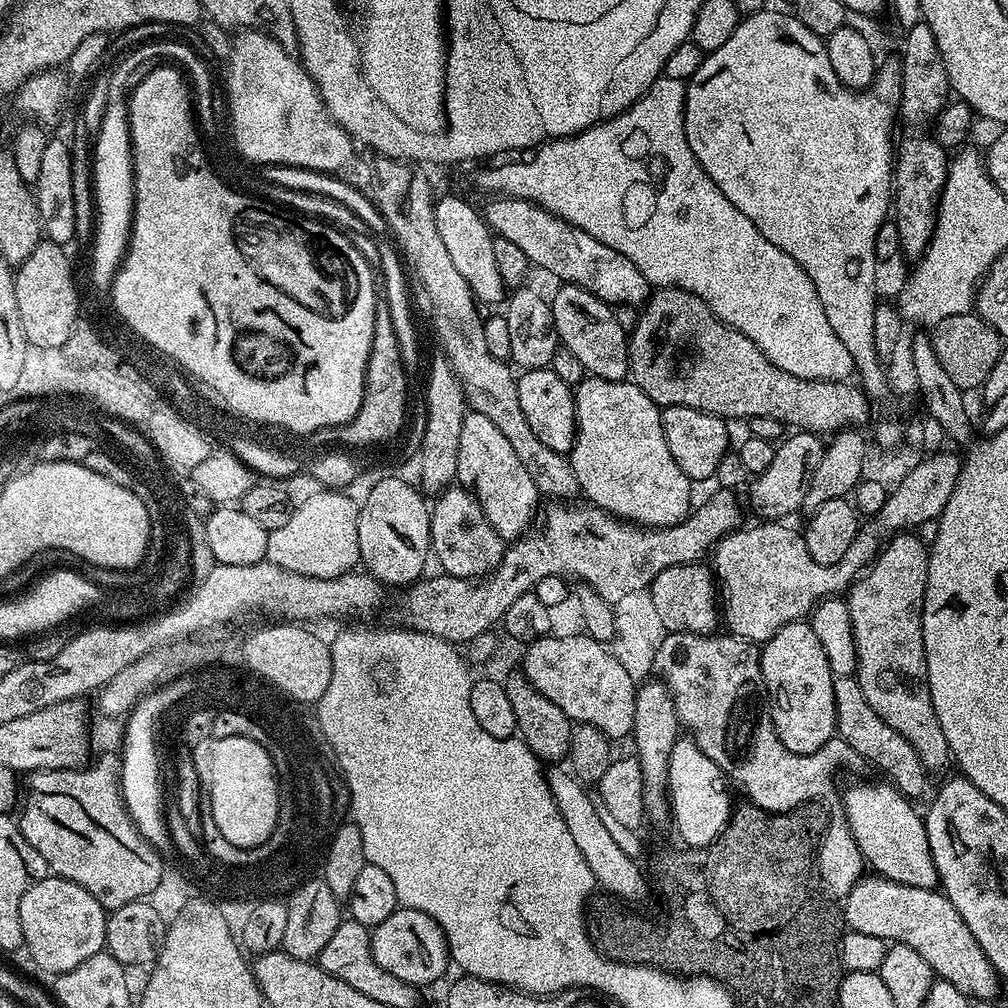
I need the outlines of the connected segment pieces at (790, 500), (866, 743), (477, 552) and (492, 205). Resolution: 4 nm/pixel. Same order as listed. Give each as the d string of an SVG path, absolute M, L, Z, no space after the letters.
M796 430L791 434L785 435L775 445L774 462L770 462L770 466L766 466L766 470L762 470L762 474L755 477L747 489L753 510L764 522L780 522L788 518L791 512L799 513L803 509L810 478L814 470L818 470L818 462L822 462L826 451L825 445L820 445L821 437L815 432Z
M837 676L834 682L834 702L836 703L836 736L850 746L850 750L856 752L861 761L869 760L876 768L881 768L885 772L887 779L909 800L919 801L919 796L928 788L930 774L922 766L922 761L918 759L918 754L914 751L914 746L902 738L894 726L882 722L878 714L874 714L874 709L870 707L870 702L866 702L866 694L862 694L860 683L855 676Z
M449 486L437 500L440 501L433 503L430 508L431 551L435 563L437 560L445 573L465 578L483 578L495 572L504 557L506 542L498 530L494 530L476 497L466 488Z
M496 196L489 200L492 201L482 208L484 221L496 236L502 236L509 239L510 242L515 242L522 249L522 254L526 254L529 265L536 267L537 264L542 271L557 276L557 281L582 286L586 290L590 290L590 294L602 298L602 302L613 306L620 303L640 306L648 299L650 285L646 274L642 274L642 270L638 270L638 266L634 266L634 262L630 262L630 258L626 258L626 254L618 254L618 250L610 250L610 246L606 246L606 242L598 242L598 238L590 238L590 234L586 234L586 230L578 230L578 226L565 220L559 220L554 213L547 212L541 204L513 196Z

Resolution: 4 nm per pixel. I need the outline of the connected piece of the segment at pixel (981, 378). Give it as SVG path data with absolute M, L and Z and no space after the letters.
M975 311L942 318L942 322L931 325L930 335L934 354L938 354L939 371L948 375L947 383L951 387L979 389L986 382L990 370L994 370L994 362L998 362L1002 337Z

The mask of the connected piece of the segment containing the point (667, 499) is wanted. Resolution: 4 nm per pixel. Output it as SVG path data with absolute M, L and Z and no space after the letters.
M585 375L584 381L575 385L574 395L576 398L576 441L572 447L570 459L574 478L578 478L578 486L583 499L587 503L593 504L595 508L606 510L629 524L645 528L669 528L675 524L681 524L694 507L694 499L692 500L694 484L678 466L678 462L674 462L674 454L670 454L670 446L666 446L666 434L662 430L662 418L660 417L661 405L654 403L638 385L629 382L627 379L607 380L606 378Z

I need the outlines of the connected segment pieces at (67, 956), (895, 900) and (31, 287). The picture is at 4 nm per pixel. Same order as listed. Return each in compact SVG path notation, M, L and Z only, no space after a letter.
M49 874L44 880L32 884L20 903L23 947L28 948L32 960L44 972L59 974L74 970L86 958L104 948L104 935L108 917L98 898L82 886L66 878Z
M868 874L849 890L847 896L843 897L842 916L851 931L858 934L874 934L874 938L882 938L892 944L905 944L913 950L918 950L918 954L922 954L922 958L930 962L933 973L939 979L950 982L950 986L958 986L958 990L962 990L962 994L973 1001L996 1000L999 997L1002 981L997 976L994 966L990 966L990 958L986 958L982 946L978 946L974 934L970 934L970 926L962 922L962 914L954 910L954 906L943 891L906 886L887 880L885 876Z
M41 242L15 269L16 289L18 290L18 314L22 318L22 330L28 340L36 341L40 347L63 349L71 337L72 314L75 301L72 295L72 284L68 278L68 267L71 263L61 245Z

